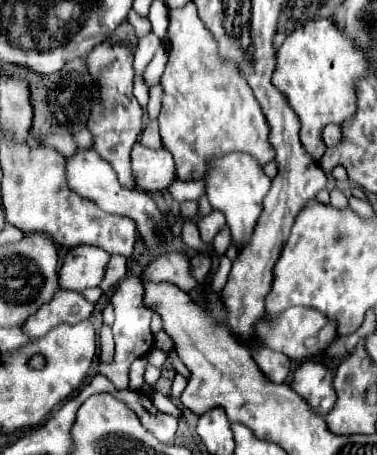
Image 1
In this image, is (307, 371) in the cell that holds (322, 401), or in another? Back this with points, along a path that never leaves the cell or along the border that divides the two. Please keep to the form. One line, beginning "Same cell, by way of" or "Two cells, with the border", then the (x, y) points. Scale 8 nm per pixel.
Same cell, by way of (328, 401), (332, 394), (319, 391)

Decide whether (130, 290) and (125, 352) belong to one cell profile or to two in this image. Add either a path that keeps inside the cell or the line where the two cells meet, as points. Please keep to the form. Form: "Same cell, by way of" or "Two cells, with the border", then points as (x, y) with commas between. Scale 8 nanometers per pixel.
Same cell, by way of (129, 343)

